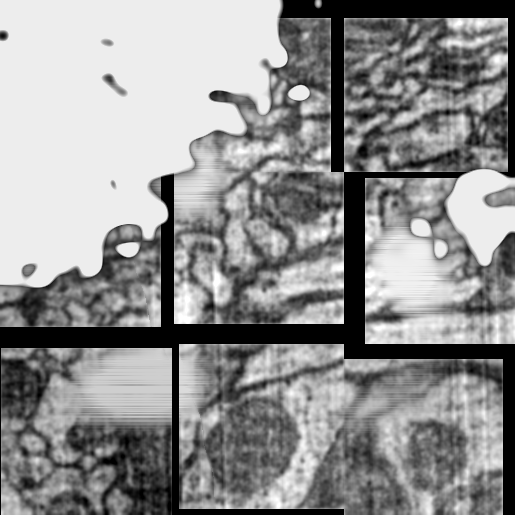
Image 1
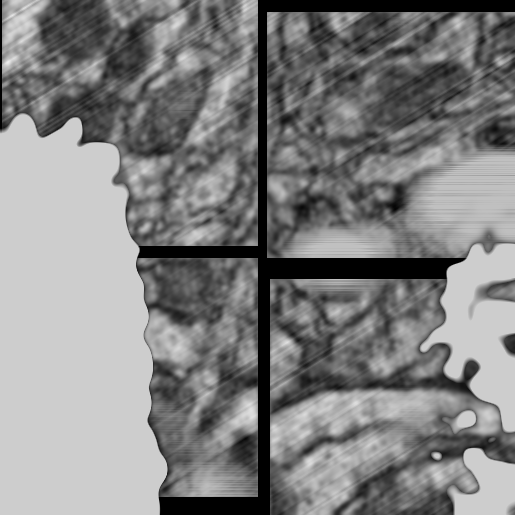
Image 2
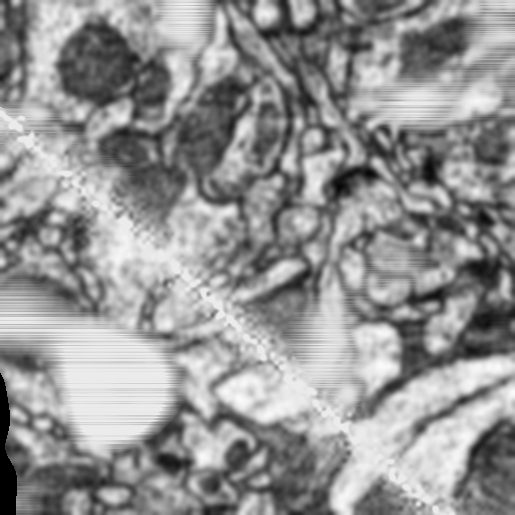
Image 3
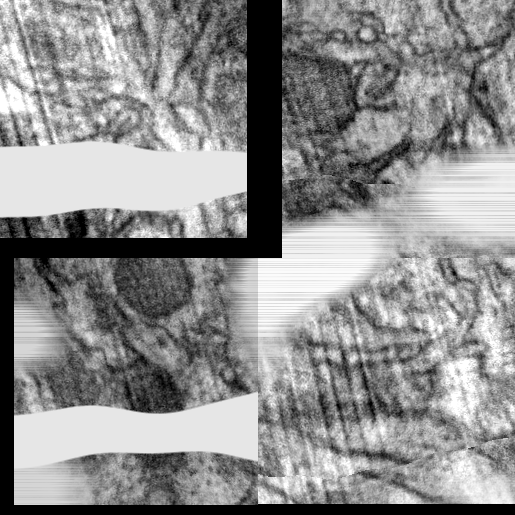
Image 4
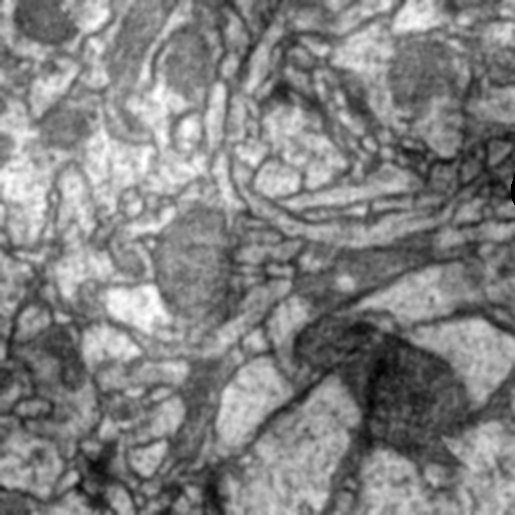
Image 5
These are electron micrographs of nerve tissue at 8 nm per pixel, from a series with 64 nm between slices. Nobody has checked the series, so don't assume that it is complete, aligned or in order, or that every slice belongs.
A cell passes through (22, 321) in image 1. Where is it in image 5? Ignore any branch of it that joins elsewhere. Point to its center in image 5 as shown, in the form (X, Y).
(32, 318)

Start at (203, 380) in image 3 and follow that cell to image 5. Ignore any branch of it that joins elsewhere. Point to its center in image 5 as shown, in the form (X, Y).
(82, 261)

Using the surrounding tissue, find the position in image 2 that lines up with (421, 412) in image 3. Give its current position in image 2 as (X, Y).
(312, 433)

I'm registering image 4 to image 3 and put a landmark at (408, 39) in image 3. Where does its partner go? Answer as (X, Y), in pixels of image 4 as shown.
(74, 31)

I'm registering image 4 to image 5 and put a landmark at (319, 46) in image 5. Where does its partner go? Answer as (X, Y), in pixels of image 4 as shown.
(103, 113)

